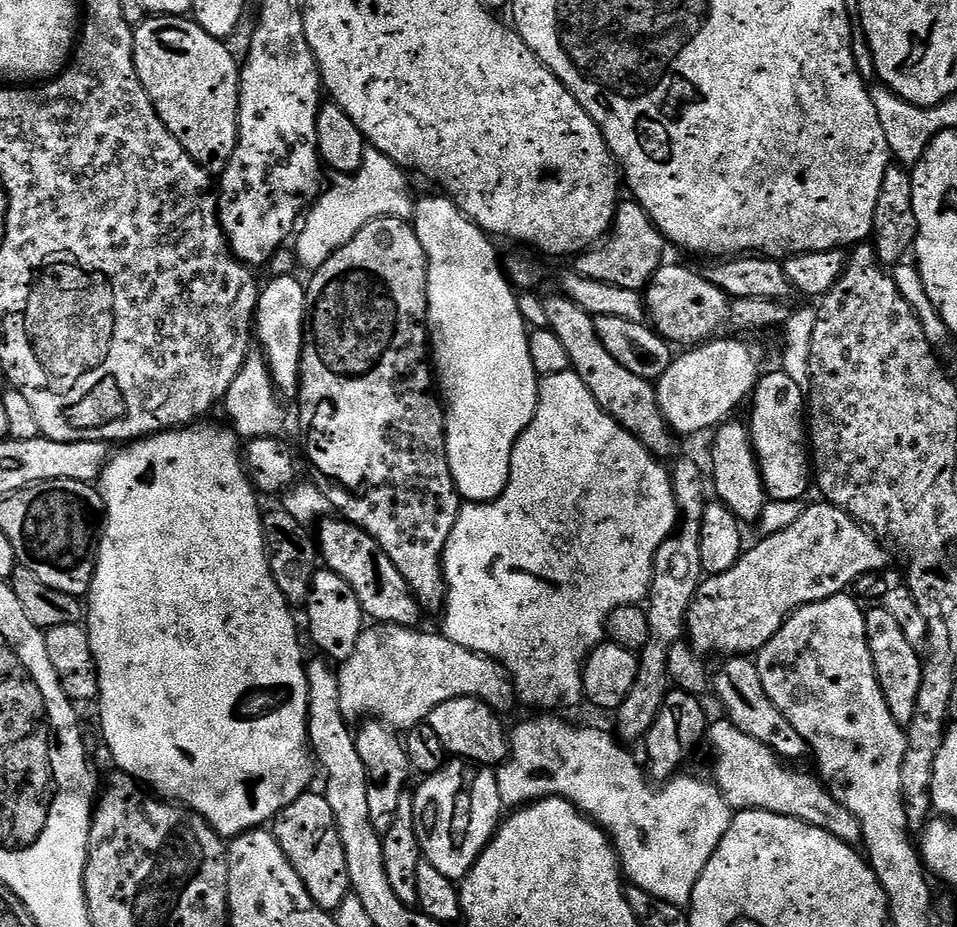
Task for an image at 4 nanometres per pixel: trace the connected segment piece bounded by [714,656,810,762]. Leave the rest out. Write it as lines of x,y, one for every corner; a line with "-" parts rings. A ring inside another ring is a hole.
734,656
723,661
724,665
714,672
714,687
720,695
720,700
724,703
727,719
731,720
738,730
750,734
758,742
766,745
771,752
788,762
800,762
805,755
809,755
810,749
802,734
786,722
786,718
770,702
770,694
766,694
766,686
762,686
762,678
758,674
755,663
751,659
743,656

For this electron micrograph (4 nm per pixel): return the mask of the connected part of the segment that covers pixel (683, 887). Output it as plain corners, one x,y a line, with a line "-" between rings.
532,720
511,729
508,754
498,768
500,800
505,809
516,810
538,800
547,800
549,796
564,797
612,837
623,875
627,879
629,876
635,887
662,902
691,905
694,886
702,870
706,870
706,862
714,850
718,850
718,842
722,842
734,810
711,779
699,780
696,776
680,774
667,781
661,792
655,792
641,761
639,764
626,749
619,748
624,746
608,732
600,728
575,728
564,720

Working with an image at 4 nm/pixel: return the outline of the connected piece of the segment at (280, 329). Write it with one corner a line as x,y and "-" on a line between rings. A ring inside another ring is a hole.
276,274
272,281
260,289
260,300
256,304
254,334
261,344
262,355
272,371
272,380
281,397
295,397
300,391
300,359
304,349
304,307
306,288
292,274

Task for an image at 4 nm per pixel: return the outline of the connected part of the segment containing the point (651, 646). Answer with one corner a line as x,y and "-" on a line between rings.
677,459
675,461
677,464
671,465
670,468
672,489
676,495
678,527
658,546
652,563
652,584
648,588
646,601
650,638
646,638
646,646
642,646
638,653
640,665
638,678
634,678
634,687
630,689
630,694
626,694
626,702
622,702
622,706
614,712
616,716
614,732
621,741
643,741
650,726
654,726
654,718
658,710
662,710
662,702
670,691
667,672
668,655
677,641
685,639
688,611
692,599
700,589
702,562
698,558
698,538
702,526
702,510
706,503
704,497
706,472
705,469
703,472
692,460
679,460

